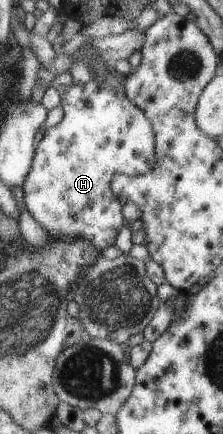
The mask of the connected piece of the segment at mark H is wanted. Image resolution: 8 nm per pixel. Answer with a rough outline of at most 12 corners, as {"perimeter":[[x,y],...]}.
{"perimeter":[[96,77],[61,95],[23,185],[48,236],[100,251],[110,187],[156,163],[142,109]]}

